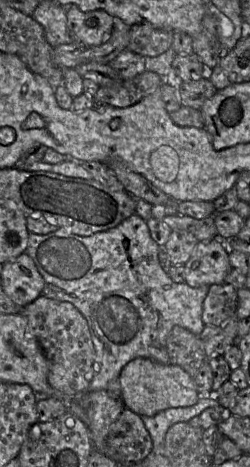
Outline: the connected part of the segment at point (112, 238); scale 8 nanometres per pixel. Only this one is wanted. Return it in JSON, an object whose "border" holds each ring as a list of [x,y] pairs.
{"border":[[[136,213],[122,221],[118,226],[106,231],[97,232],[90,236],[82,236],[74,234],[64,227],[59,227],[54,232],[48,234],[29,233],[28,246],[26,253],[32,258],[39,273],[42,275],[45,286],[42,294],[50,299],[65,301],[72,303],[87,320],[92,341],[96,350],[96,372],[91,380],[87,391],[105,390],[115,396],[121,397],[121,385],[119,376],[124,366],[135,358],[148,358],[161,364],[171,364],[170,357],[167,352],[166,342],[167,337],[173,327],[180,326],[186,328],[196,335],[200,335],[205,327],[202,320],[203,302],[209,290],[210,285],[203,285],[201,287],[191,287],[187,283],[174,282],[168,273],[161,267],[158,260],[158,251],[160,246],[152,239],[146,220]]]}

